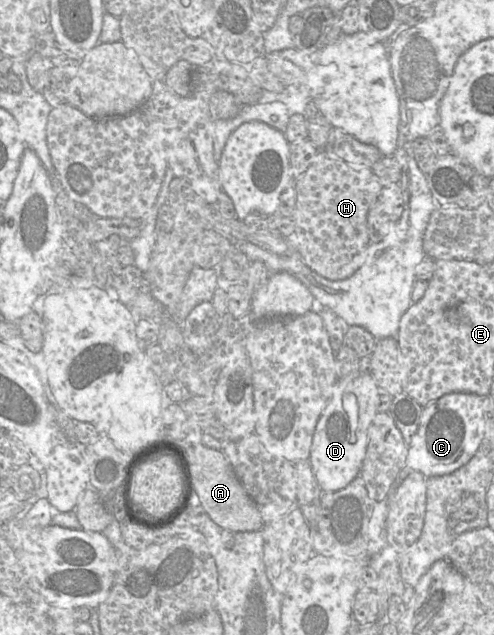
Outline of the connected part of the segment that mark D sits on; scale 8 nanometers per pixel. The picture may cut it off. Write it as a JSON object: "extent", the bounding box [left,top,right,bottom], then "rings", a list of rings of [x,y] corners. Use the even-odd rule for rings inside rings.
{"extent":[309,374,379,492],"rings":[[[360,374],[356,378],[337,380],[315,427],[309,456],[314,477],[323,492],[341,490],[359,476],[378,400],[379,387],[372,375]]]}

